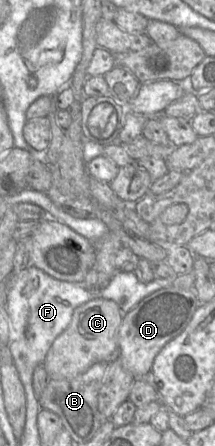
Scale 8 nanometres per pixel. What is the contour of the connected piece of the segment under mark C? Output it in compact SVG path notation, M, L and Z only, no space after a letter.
M92 299L77 307L69 326L54 340L43 362L49 379L72 379L99 362L109 363L118 352L118 333L123 312L112 300Z

